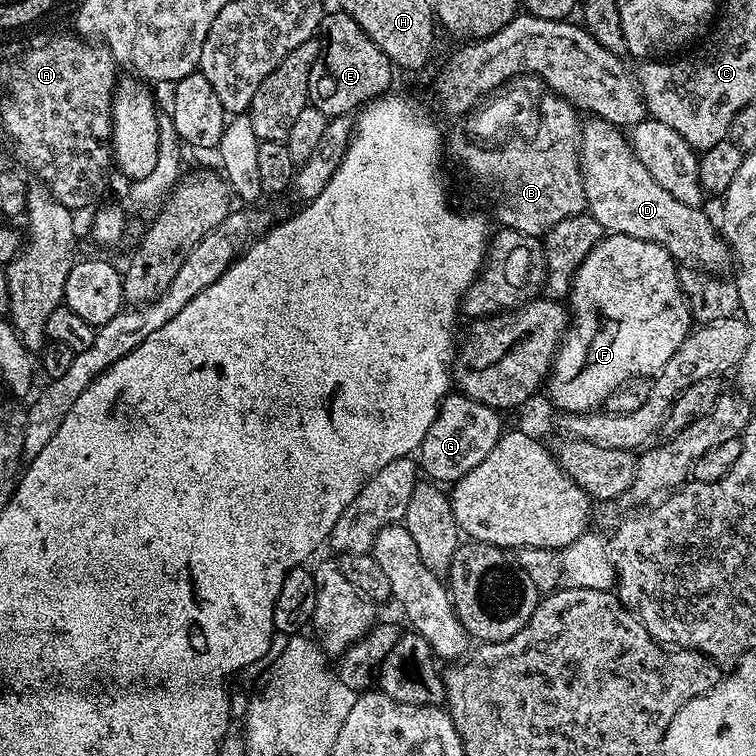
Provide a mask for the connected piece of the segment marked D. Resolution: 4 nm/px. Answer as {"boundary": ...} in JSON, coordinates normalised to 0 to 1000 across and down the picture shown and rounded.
{"boundary":[[[778,156],[771,160],[767,172],[767,229],[775,251],[775,280],[790,291],[800,308],[833,315],[849,315],[854,320],[865,320],[876,325],[889,337],[889,343],[910,352],[930,354],[943,362],[956,361],[958,353],[966,349],[966,329],[956,311],[937,292],[937,286],[926,275],[907,272],[907,267],[897,267],[886,251],[876,251],[865,235],[860,235],[860,225],[849,220],[836,202],[836,192],[821,171],[807,161],[792,156]]]}

